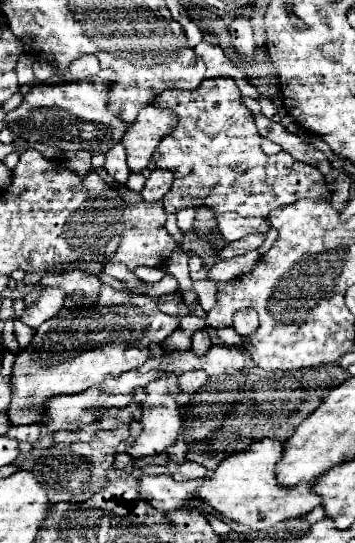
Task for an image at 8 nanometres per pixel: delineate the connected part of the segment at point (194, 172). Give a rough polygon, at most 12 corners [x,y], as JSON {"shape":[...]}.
{"shape":[[233,78],[155,104],[167,212],[267,218],[329,196],[315,166],[261,150]]}

